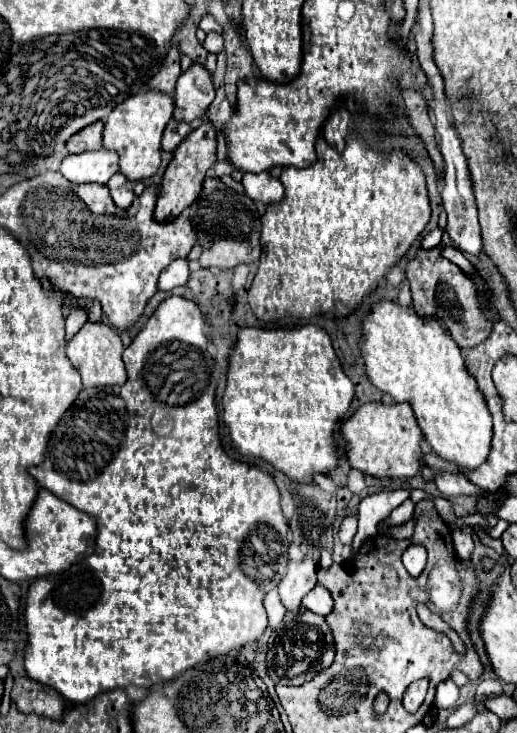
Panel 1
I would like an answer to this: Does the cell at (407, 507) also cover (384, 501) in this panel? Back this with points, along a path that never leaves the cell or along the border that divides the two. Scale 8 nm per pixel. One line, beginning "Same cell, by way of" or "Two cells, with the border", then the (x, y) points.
Two cells, with the border (380, 530), (379, 524), (382, 524), (391, 515), (391, 512), (394, 512), (407, 498), (410, 498)

